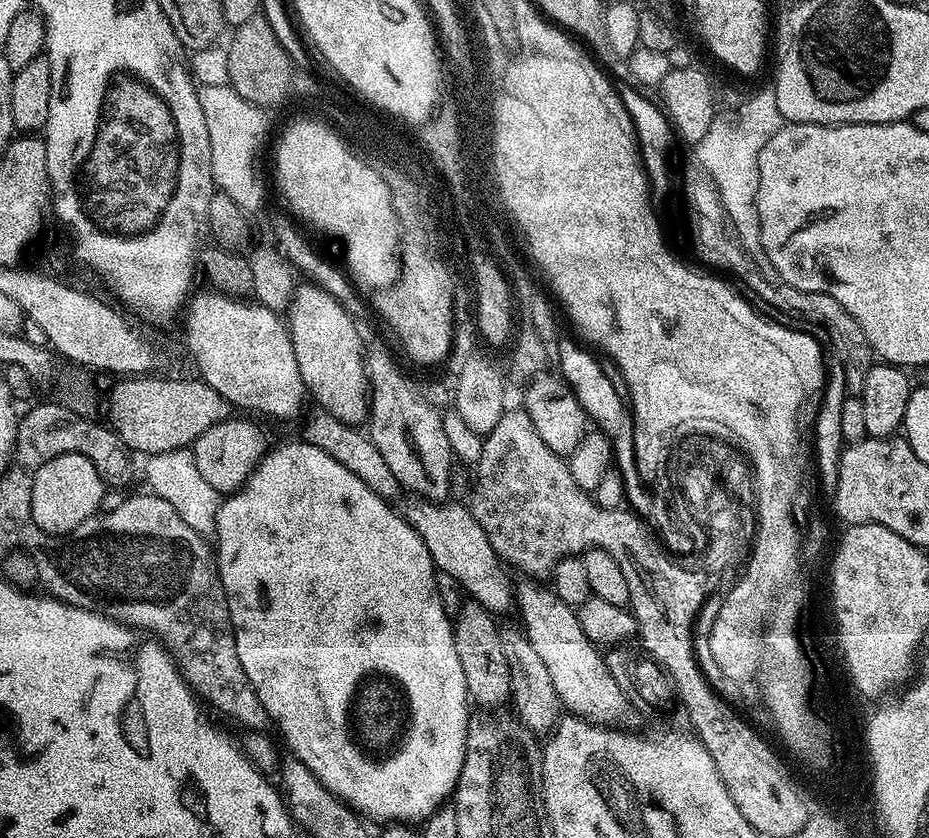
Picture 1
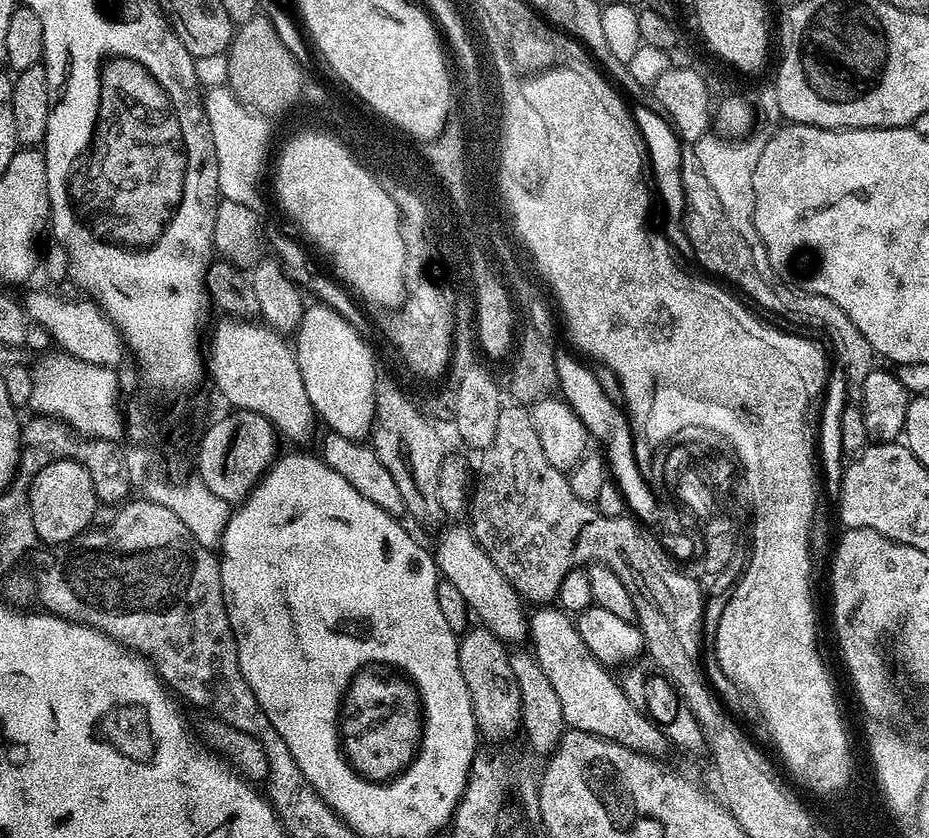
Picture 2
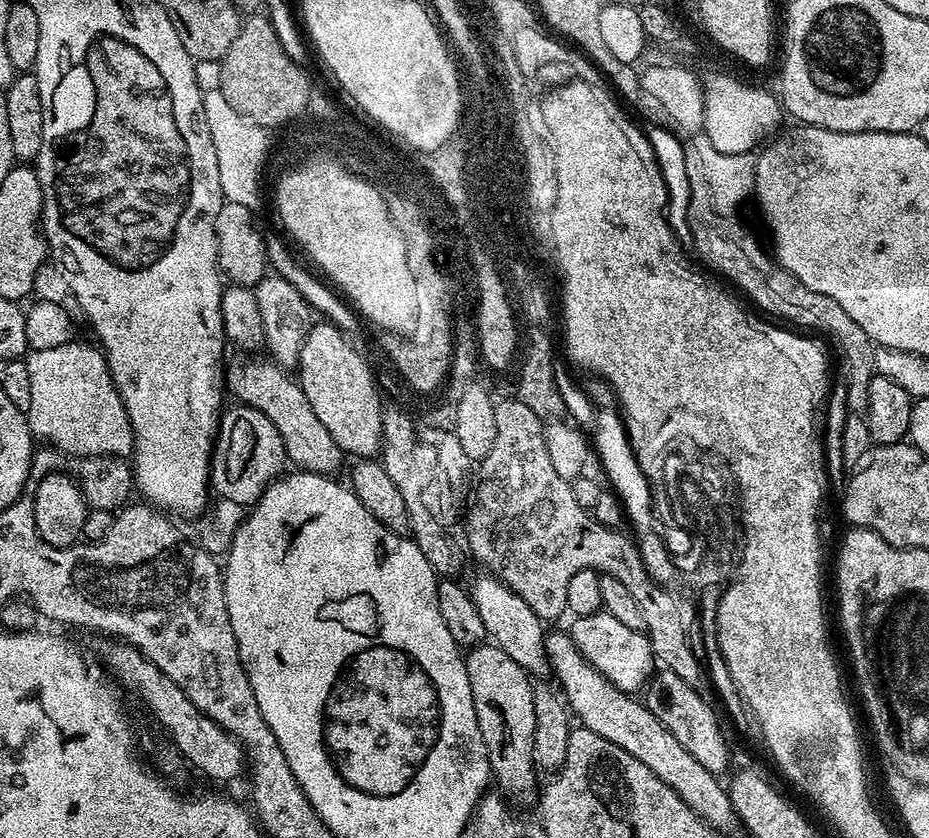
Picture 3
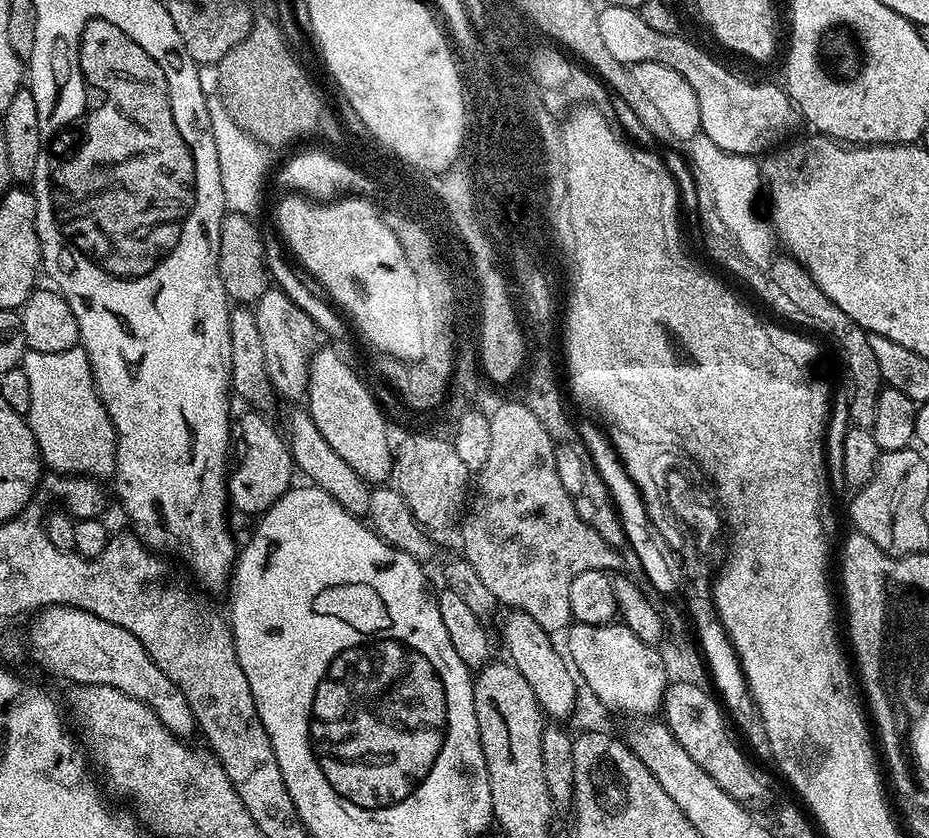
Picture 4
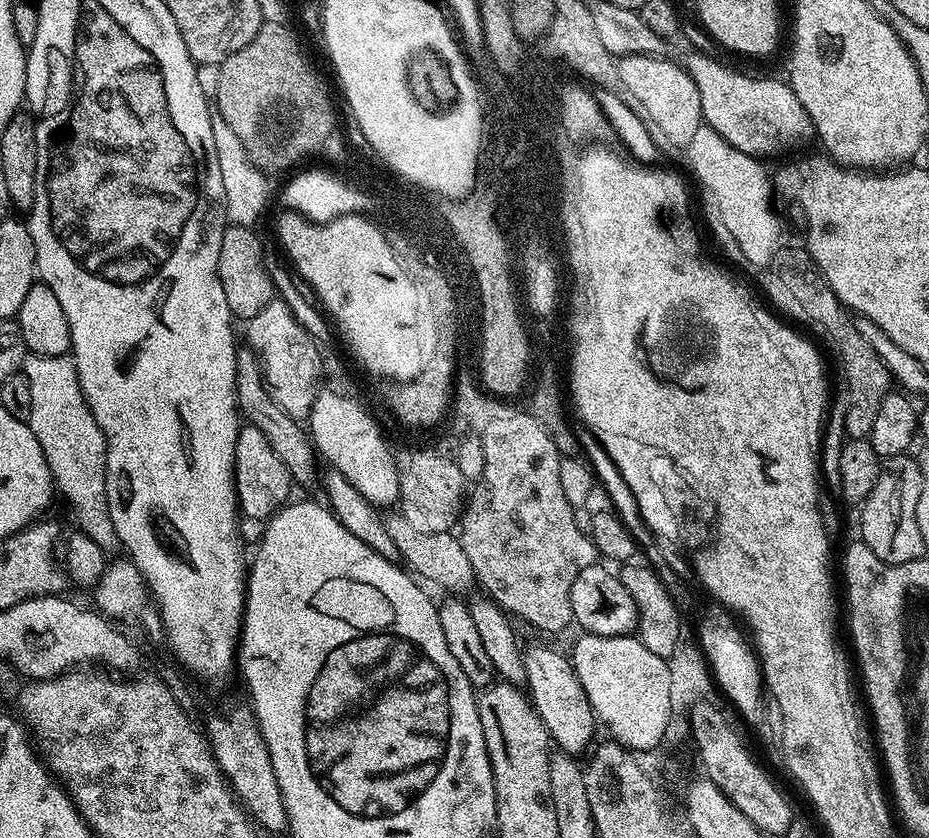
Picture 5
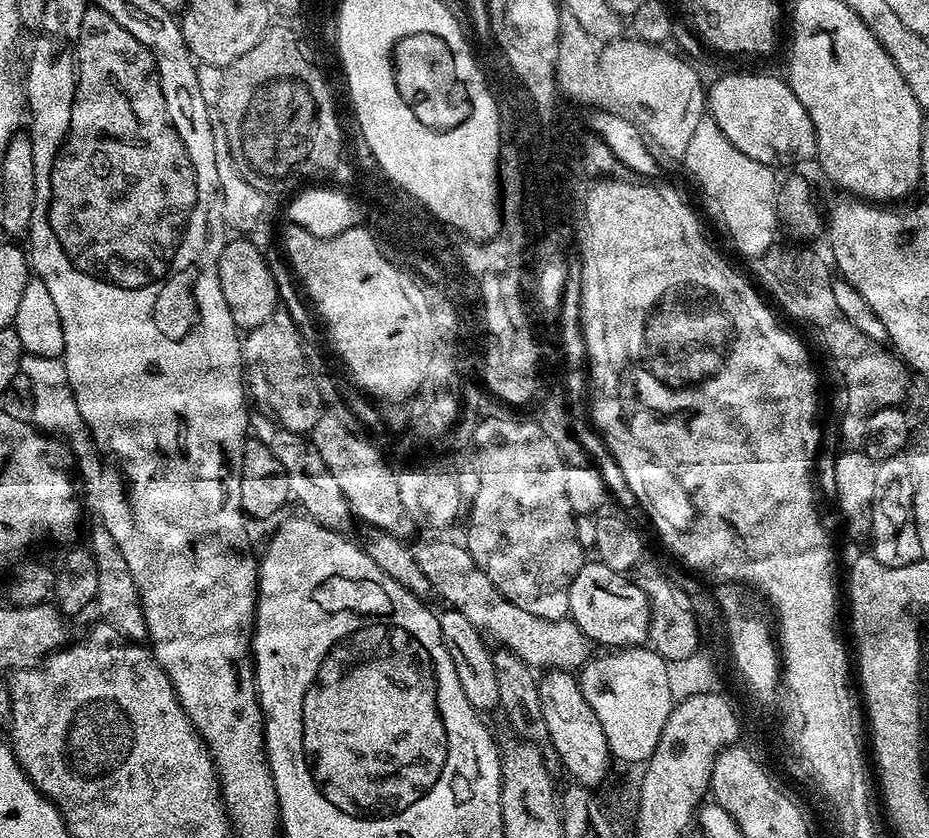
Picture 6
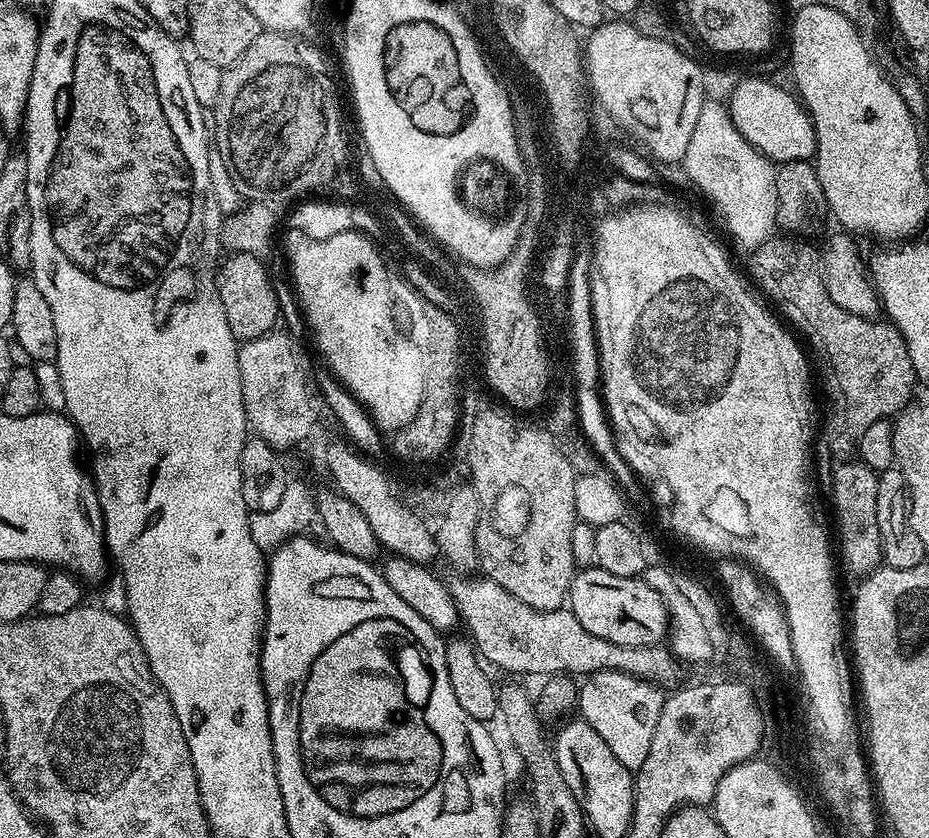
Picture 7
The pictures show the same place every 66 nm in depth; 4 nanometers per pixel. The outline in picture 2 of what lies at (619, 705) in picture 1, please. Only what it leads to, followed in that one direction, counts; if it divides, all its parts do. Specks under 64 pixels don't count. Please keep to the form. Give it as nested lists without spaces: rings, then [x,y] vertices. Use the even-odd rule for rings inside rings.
[[[540,606],[535,611],[528,621],[530,648],[538,666],[542,666],[546,678],[550,678],[554,691],[558,693],[565,725],[569,729],[612,740],[647,756],[663,757],[663,752],[670,748],[663,727],[640,712],[639,706],[624,693],[623,686],[608,673],[611,671],[590,654],[586,642],[582,642],[582,634],[578,634],[575,619],[556,606]]]

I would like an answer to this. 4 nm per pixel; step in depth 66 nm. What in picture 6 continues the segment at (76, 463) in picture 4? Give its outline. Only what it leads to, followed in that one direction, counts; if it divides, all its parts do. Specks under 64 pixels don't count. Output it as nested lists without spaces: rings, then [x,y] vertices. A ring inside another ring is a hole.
[[[23,353],[20,357],[20,373],[30,378],[34,397],[34,414],[31,419],[33,425],[46,434],[56,434],[66,439],[79,470],[86,476],[95,477],[100,470],[99,452],[93,442],[92,433],[85,426],[85,420],[78,411],[63,361]],[[99,518],[93,519],[88,534],[88,548],[95,558],[98,574],[98,586],[94,601],[87,609],[87,615],[96,616],[97,621],[114,626],[125,639],[133,643],[141,643],[147,639],[148,627],[145,624],[144,612],[140,606],[140,598],[134,580],[130,575],[129,567],[126,566],[126,558],[122,555],[122,550],[115,544],[115,539],[111,537],[110,530],[107,530],[103,521]]]

